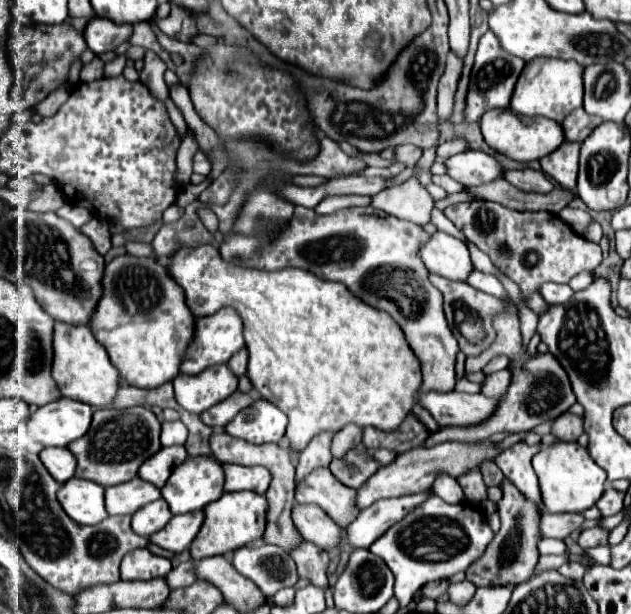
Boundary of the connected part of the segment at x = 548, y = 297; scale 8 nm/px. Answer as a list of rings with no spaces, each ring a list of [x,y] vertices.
[[[553,282],[541,284],[539,292],[545,298],[545,302],[549,302],[549,304],[563,304],[573,296],[573,290],[567,284],[553,284]]]

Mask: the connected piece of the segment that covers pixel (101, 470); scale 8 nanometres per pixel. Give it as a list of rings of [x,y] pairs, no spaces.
[[[143,406],[123,408],[123,410],[95,410],[93,412],[93,424],[81,440],[75,440],[67,448],[77,458],[77,478],[89,478],[101,486],[115,486],[121,482],[129,482],[137,476],[139,466],[151,458],[157,450],[161,450],[159,444],[159,432],[161,422],[157,416]]]

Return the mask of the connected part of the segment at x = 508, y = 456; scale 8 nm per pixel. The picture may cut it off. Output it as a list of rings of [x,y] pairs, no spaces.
[[[525,442],[513,444],[511,448],[507,448],[505,452],[501,452],[495,460],[495,464],[501,468],[501,472],[505,474],[505,478],[515,484],[515,488],[527,498],[527,500],[535,500],[535,504],[543,510],[543,502],[541,502],[541,492],[539,492],[539,482],[537,482],[537,474],[531,468],[531,458],[539,452],[537,448],[527,446]]]

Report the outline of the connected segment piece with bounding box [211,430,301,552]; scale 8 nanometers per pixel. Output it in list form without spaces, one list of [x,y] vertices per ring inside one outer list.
[[[215,432],[211,436],[211,452],[213,456],[225,464],[225,462],[233,462],[233,464],[245,464],[245,466],[265,466],[269,468],[271,476],[273,476],[273,492],[265,492],[267,500],[269,500],[269,512],[267,512],[267,530],[263,540],[267,544],[275,544],[281,546],[283,550],[293,550],[301,544],[301,536],[295,530],[295,524],[291,520],[291,508],[295,504],[295,466],[291,460],[291,454],[285,446],[281,444],[249,444],[245,440],[233,438],[227,432]]]

